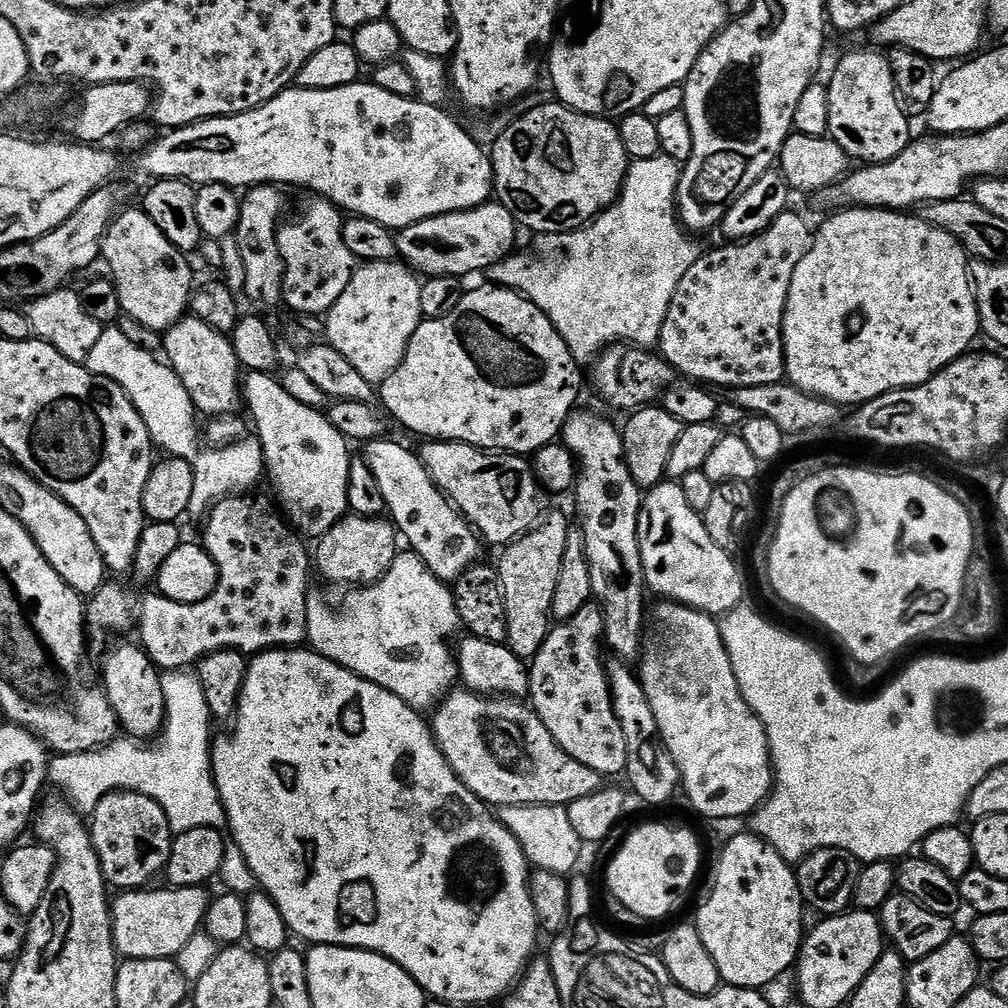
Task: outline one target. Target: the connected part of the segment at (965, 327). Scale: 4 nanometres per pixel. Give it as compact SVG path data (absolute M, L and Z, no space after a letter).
M848 206L840 211L844 210L830 217L821 226L820 232L818 228L811 248L794 270L784 311L784 374L787 383L812 396L820 396L823 400L841 406L859 406L898 388L913 388L926 382L934 373L942 371L947 364L965 355L973 347L972 339L976 335L979 337L982 329L976 293L970 279L970 257L953 236L946 234L946 230L930 226L919 215L905 214L900 210Z

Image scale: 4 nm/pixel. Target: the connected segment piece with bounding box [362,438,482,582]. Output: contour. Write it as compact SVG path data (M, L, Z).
M388 439L369 440L363 445L362 452L366 466L370 466L370 474L374 474L382 489L387 515L396 525L397 533L408 539L407 547L426 562L438 579L455 582L467 568L481 559L482 541L451 500L438 490L419 455L413 449L411 452L403 448L398 441Z

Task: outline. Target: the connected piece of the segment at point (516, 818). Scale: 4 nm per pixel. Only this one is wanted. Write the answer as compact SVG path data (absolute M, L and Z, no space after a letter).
M521 804L519 808L500 808L498 819L522 846L524 856L533 869L567 877L580 860L582 842L570 823L568 809L562 804Z

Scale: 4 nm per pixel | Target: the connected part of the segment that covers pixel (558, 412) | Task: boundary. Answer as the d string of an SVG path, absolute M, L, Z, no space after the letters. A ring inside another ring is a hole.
M483 286L484 288L476 288L473 292L465 291L460 297L458 306L454 306L454 310L450 314L446 314L442 318L434 318L433 320L421 319L418 330L414 330L414 338L410 338L410 346L406 346L406 354L402 358L402 362L398 366L398 370L394 370L394 374L390 374L390 378L386 378L384 383L379 385L378 400L379 403L384 403L383 411L393 416L398 423L404 428L409 428L412 432L417 432L418 435L424 436L428 440L457 440L460 444L469 444L475 448L482 448L485 452L494 452L497 454L511 454L514 456L522 456L525 458L531 457L538 449L547 444L553 443L563 433L564 423L568 421L574 409L577 407L576 399L580 396L580 372L581 365L577 364L575 358L570 354L570 350L566 346L566 342L558 334L558 330L554 330L554 326L550 322L550 318L546 314L542 314L542 310L538 310L538 306L534 306L534 302L530 302L526 297L521 296L519 292L513 292L510 288L501 288L499 286Z

